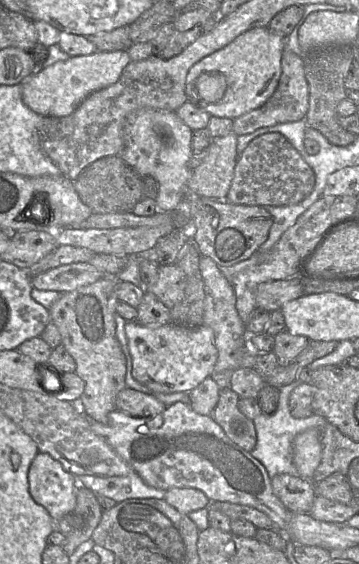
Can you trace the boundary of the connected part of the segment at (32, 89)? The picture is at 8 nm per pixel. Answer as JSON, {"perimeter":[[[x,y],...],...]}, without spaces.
{"perimeter":[[[111,51],[82,56],[69,56],[68,59],[57,61],[37,74],[31,74],[21,82],[23,102],[39,116],[64,117],[72,113],[77,106],[91,93],[107,88],[118,81],[124,68],[130,62],[128,51]]]}

